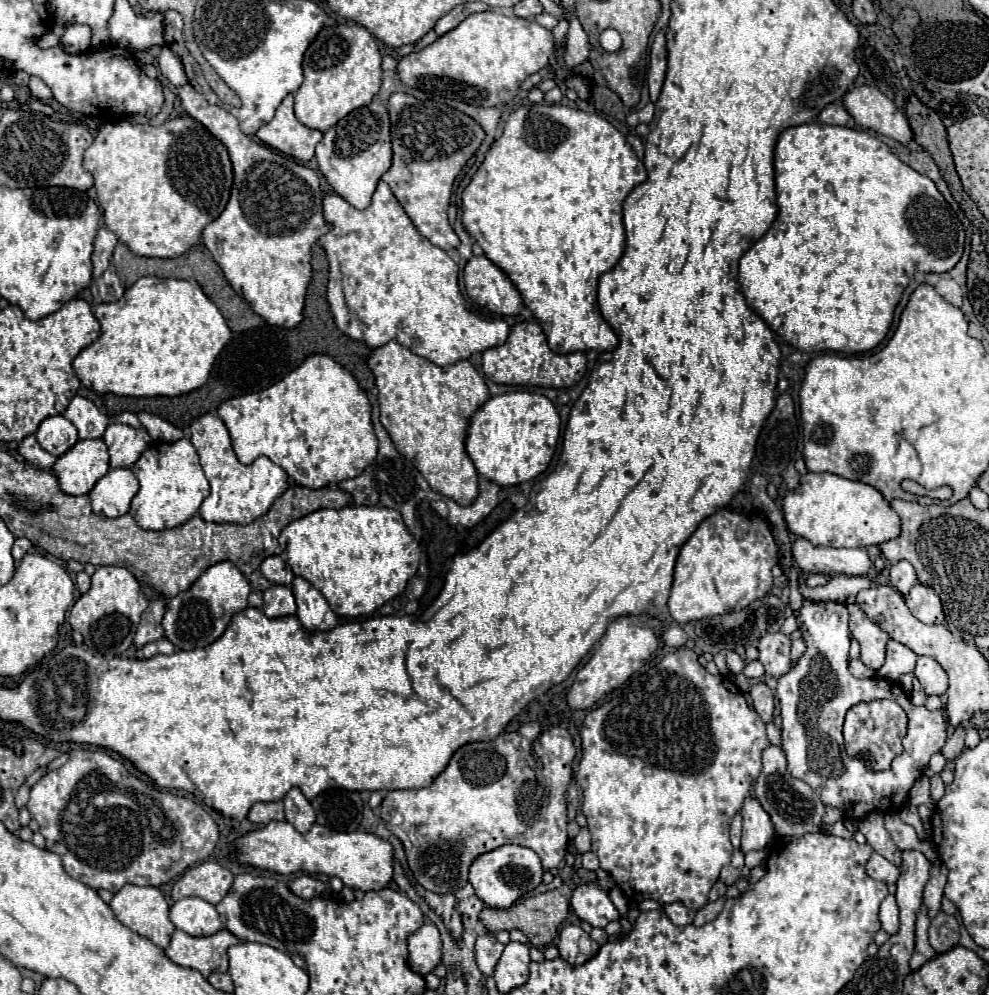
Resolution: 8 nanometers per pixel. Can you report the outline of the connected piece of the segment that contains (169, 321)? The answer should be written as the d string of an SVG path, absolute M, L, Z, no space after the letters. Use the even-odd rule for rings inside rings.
M150 276L150 278L140 278L136 284L132 284L132 286L124 292L124 304L122 304L122 306L120 306L120 300L118 300L118 302L100 304L94 314L96 314L98 322L102 324L102 334L100 334L100 338L98 338L96 342L92 342L90 346L86 346L86 348L74 358L74 372L76 372L76 376L80 378L80 382L82 382L86 388L90 388L90 390L94 390L94 392L98 392L98 394L108 394L108 392L112 392L112 394L118 394L118 396L136 396L136 398L140 398L140 396L180 396L180 394L188 394L188 392L200 388L200 386L208 380L216 356L220 354L220 350L228 344L228 340L230 340L230 336L232 336L230 328L226 326L224 316L220 314L220 310L216 308L216 304L214 304L212 300L208 300L208 296L202 292L202 288L200 288L198 284L194 286L194 284L190 284L188 280L178 280L178 278L168 278L168 280L154 278L154 276Z

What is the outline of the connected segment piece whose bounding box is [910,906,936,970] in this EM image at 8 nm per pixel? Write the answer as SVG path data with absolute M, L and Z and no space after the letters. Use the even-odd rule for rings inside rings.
M922 906L916 918L916 950L910 960L912 970L918 970L922 964L926 964L930 958L936 956L934 948L928 944L928 926L930 926L930 918L928 918L926 908Z

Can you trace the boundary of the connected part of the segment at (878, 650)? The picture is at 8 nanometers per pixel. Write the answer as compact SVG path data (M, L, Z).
M858 604L846 605L849 613L849 630L852 638L860 644L860 660L872 668L878 670L884 664L884 652L888 634L868 620L868 616L858 608Z

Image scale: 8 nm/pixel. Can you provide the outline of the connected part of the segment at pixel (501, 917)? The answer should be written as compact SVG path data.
M548 890L544 894L538 894L538 896L532 896L532 898L526 898L506 910L498 910L498 908L482 908L480 912L480 920L482 924L488 928L488 932L496 934L500 930L520 930L528 936L530 944L536 946L536 948L548 948L550 944L554 944L554 940L558 938L558 930L560 930L560 924L566 920L568 916L568 900L564 894L560 894L558 890Z

